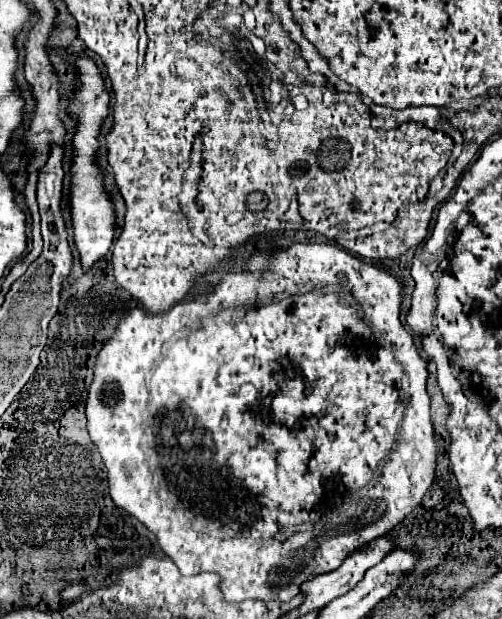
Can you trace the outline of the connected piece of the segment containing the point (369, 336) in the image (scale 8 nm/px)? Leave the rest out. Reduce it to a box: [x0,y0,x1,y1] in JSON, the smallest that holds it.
[86,243,436,601]

